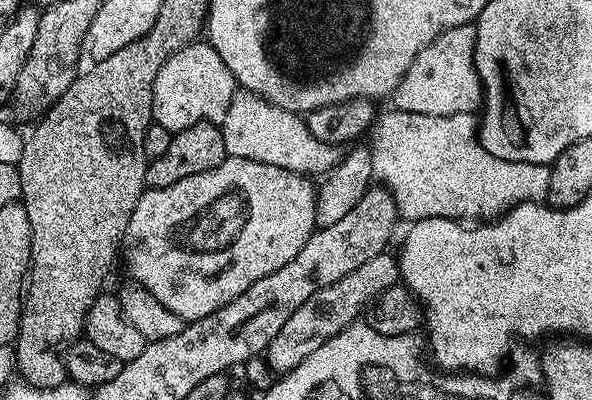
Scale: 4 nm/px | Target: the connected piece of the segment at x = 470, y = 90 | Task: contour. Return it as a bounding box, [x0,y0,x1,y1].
[392,23,484,117]

